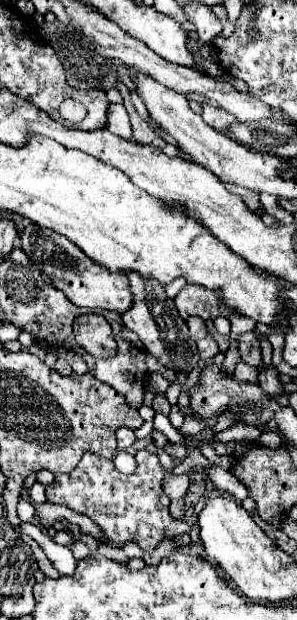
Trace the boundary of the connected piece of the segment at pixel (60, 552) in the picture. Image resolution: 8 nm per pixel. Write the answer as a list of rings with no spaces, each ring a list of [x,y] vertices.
[[[21,523],[21,529],[23,533],[31,535],[39,547],[43,549],[43,553],[47,555],[47,559],[53,563],[53,567],[61,573],[61,575],[69,575],[71,571],[75,571],[75,565],[77,565],[77,559],[71,557],[71,553],[67,551],[67,547],[63,545],[57,545],[51,537],[47,537],[37,525],[33,523]]]

